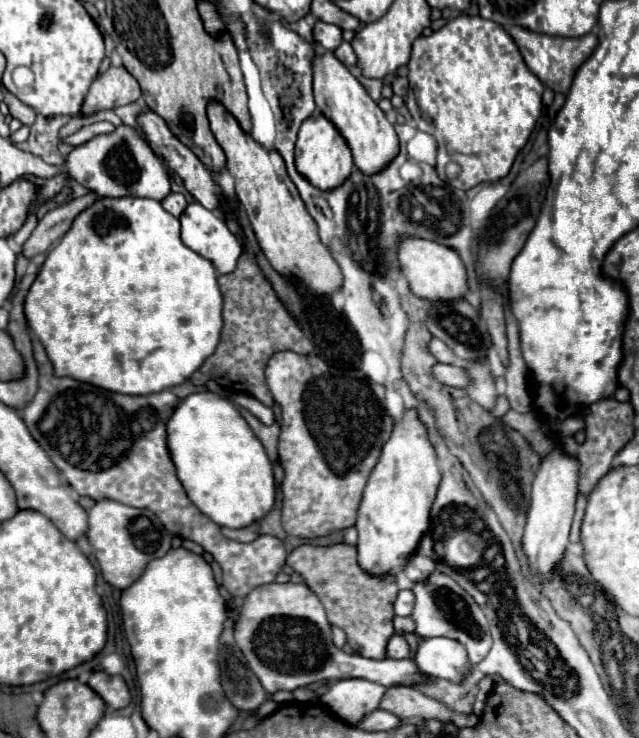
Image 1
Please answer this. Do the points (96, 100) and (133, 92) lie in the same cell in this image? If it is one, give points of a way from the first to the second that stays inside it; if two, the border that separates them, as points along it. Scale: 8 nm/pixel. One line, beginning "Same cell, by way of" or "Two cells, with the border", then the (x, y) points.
Same cell, by way of (113, 90)

